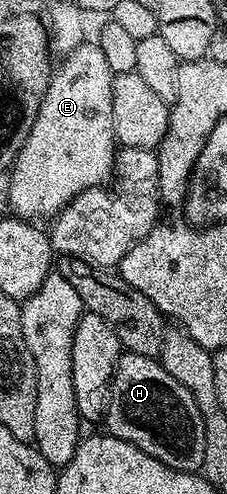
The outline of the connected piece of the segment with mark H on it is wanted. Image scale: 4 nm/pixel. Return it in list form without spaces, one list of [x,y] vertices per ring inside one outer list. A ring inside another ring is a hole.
[[[120,352],[119,362],[115,364],[115,380],[111,382],[111,400],[107,402],[106,425],[106,432],[110,436],[139,446],[145,455],[155,457],[168,469],[193,474],[202,470],[205,459],[205,423],[197,407],[197,399],[193,399],[191,392],[177,383],[177,379],[173,379],[173,375],[169,375],[169,371],[165,371],[163,364],[154,357]]]

